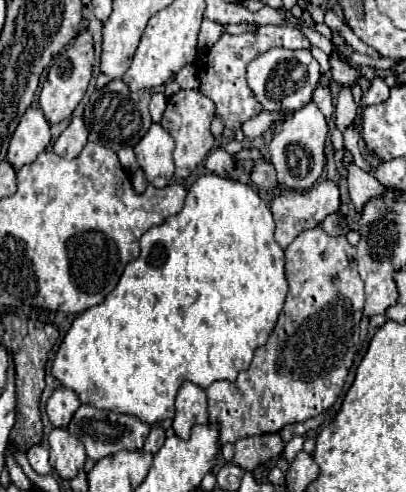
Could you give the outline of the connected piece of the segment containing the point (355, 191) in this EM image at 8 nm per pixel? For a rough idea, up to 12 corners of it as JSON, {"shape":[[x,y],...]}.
{"shape":[[355,164],[349,166],[349,196],[357,212],[383,186]]}

